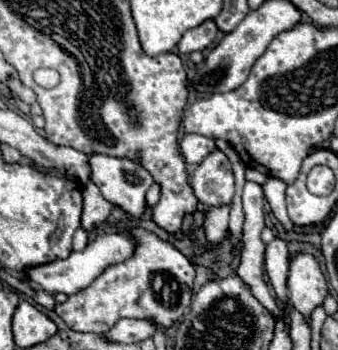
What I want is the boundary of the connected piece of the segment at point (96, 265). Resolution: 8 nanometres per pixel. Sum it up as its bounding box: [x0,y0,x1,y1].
[25,233,133,295]

